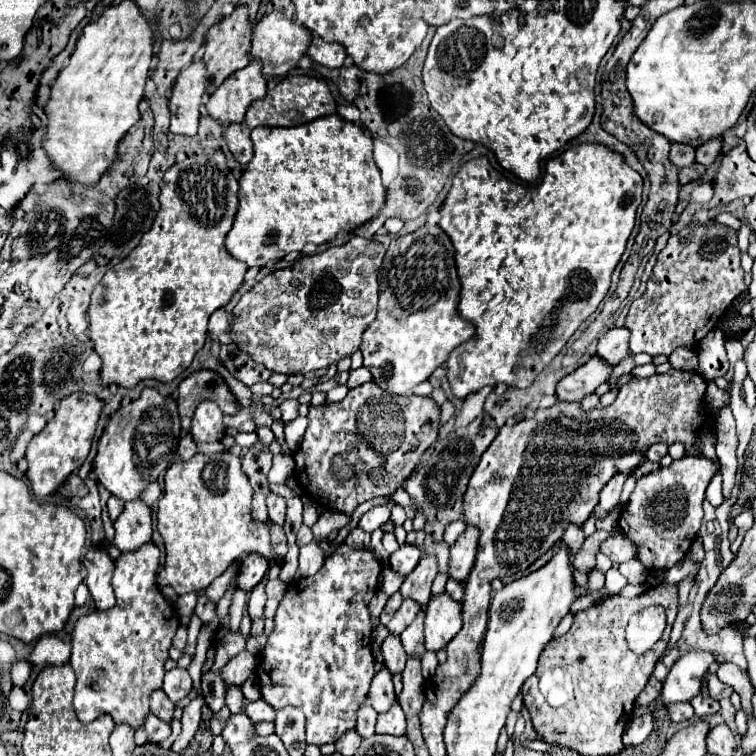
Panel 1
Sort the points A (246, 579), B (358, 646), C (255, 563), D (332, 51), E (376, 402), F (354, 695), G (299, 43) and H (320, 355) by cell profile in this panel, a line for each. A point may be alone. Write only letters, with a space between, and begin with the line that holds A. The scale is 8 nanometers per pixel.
A C
B F
D
E
G
H

